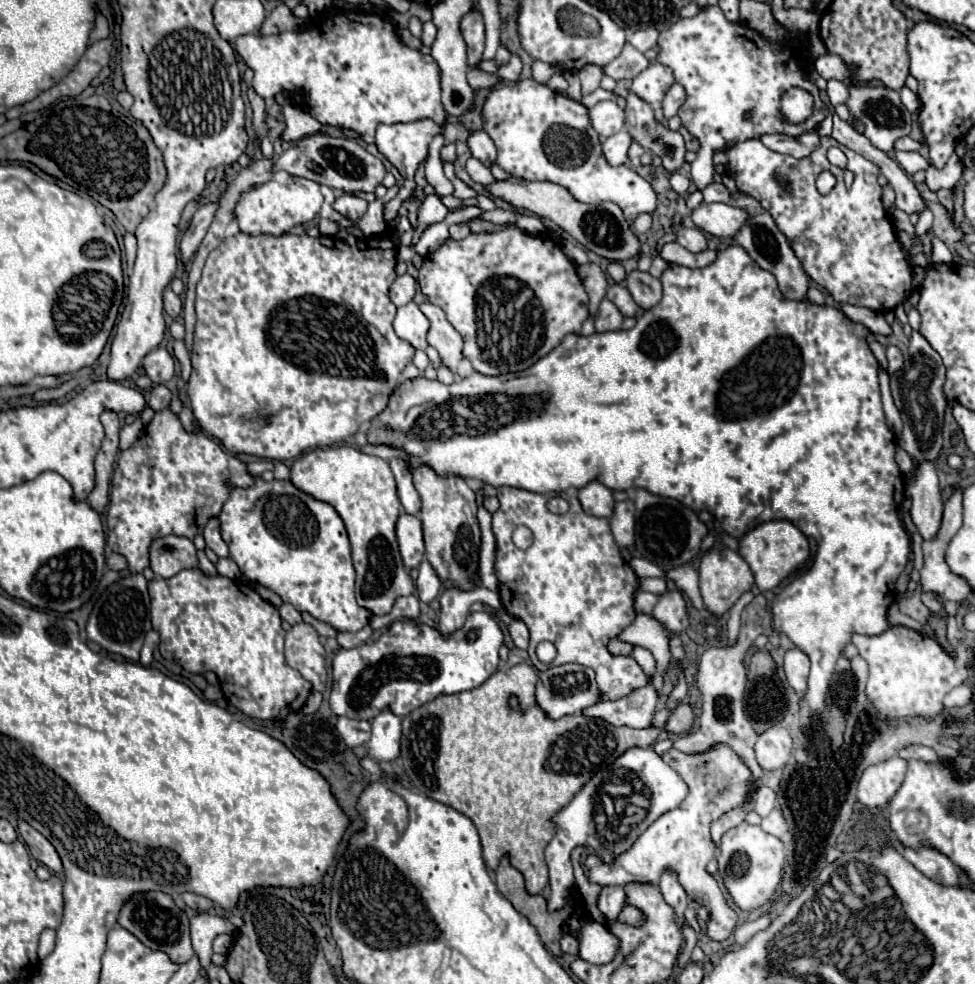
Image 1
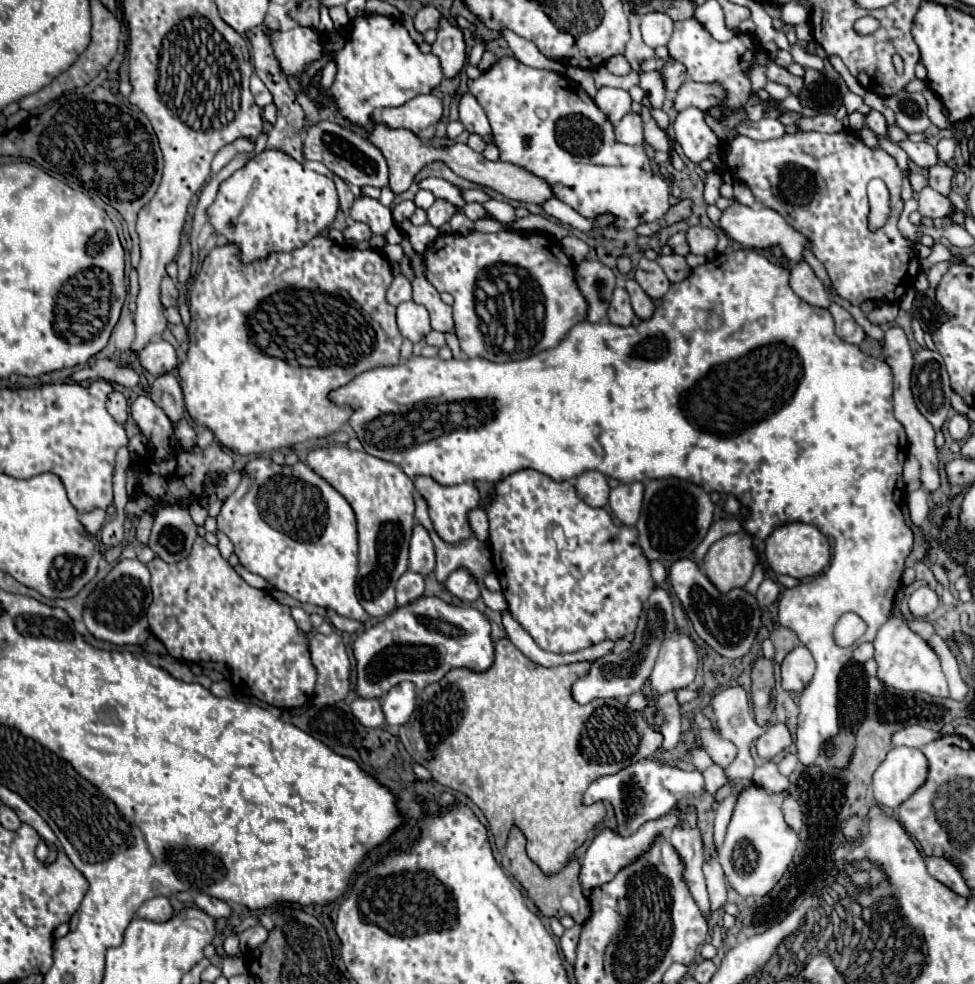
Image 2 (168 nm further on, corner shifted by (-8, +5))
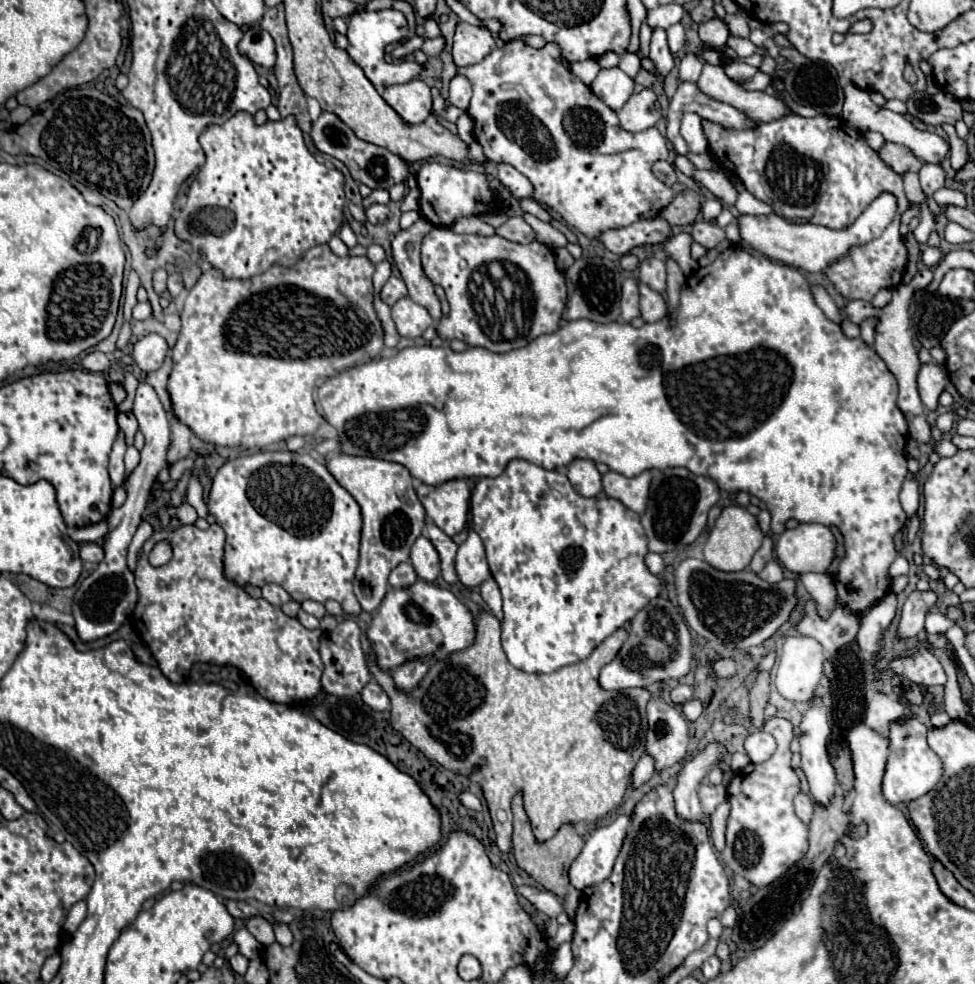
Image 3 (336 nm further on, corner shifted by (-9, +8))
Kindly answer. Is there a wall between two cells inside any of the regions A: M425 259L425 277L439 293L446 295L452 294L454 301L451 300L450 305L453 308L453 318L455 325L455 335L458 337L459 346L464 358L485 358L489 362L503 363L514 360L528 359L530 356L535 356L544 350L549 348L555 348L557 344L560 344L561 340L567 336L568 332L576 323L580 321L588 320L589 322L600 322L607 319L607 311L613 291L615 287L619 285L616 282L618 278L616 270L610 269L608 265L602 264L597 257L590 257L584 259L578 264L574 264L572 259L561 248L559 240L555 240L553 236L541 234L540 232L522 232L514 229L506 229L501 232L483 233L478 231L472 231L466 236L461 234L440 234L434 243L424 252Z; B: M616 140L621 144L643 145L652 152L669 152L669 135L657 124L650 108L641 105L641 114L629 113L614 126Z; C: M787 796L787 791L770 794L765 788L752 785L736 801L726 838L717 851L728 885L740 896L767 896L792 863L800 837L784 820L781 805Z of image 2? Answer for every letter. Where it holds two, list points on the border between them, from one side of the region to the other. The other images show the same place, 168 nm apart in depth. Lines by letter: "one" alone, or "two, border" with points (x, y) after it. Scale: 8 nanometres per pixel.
A: two, border (574, 264), (574, 278), (587, 301), (587, 318)
B: two, border (640, 114), (642, 136), (645, 145)
C: one

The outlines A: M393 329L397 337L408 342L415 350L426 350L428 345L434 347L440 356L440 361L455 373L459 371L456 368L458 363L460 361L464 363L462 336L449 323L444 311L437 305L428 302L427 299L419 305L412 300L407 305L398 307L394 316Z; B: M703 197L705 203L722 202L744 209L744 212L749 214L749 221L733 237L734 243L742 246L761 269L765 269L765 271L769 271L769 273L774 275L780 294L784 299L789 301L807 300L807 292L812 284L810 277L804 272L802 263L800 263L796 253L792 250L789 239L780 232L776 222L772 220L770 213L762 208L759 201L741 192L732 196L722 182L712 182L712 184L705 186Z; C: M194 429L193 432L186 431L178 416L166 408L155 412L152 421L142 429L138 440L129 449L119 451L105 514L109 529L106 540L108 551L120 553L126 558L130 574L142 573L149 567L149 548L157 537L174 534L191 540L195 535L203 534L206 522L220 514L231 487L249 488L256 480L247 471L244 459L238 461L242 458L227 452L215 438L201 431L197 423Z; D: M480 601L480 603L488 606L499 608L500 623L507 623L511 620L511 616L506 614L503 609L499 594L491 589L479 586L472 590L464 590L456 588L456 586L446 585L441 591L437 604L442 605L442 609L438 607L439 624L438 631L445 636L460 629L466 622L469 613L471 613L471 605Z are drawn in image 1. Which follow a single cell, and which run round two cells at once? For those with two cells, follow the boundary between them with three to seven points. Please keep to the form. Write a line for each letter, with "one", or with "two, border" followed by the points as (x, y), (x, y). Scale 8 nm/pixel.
A: two, border (419, 305), (419, 310), (429, 323), (426, 333), (426, 341), (429, 344)
B: one
C: one
D: one

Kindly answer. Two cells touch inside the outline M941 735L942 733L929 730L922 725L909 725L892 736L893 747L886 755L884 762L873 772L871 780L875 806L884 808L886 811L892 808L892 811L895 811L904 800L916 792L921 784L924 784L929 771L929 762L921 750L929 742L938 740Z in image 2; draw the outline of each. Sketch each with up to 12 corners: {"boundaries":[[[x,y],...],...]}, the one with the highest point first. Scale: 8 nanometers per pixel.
{"boundaries":[[[909,725],[892,736],[892,746],[923,749],[942,733]],[[892,747],[872,776],[875,806],[897,808],[924,784],[919,748]]]}

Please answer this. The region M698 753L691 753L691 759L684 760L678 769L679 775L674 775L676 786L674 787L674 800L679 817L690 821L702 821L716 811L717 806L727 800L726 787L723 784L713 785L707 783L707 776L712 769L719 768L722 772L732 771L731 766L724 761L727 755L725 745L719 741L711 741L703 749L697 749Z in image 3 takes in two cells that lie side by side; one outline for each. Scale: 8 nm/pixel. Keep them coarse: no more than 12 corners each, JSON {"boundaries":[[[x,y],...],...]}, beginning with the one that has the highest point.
{"boundaries":[[[711,741],[674,775],[679,817],[706,819],[698,797],[712,769],[732,771],[725,745]],[[702,783],[698,797],[706,818],[727,800],[723,784]]]}

